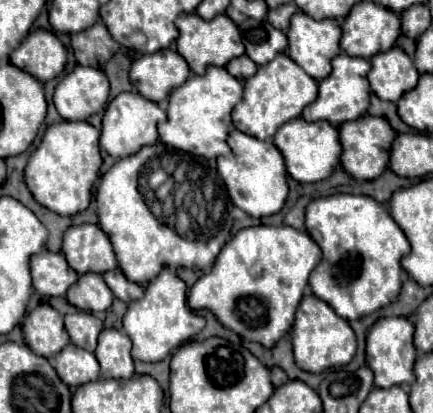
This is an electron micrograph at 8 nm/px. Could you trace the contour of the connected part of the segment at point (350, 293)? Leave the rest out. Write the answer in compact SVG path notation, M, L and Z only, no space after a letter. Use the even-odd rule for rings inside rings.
M333 194L307 206L307 232L321 248L321 262L309 276L315 296L327 300L343 320L359 320L397 300L401 290L401 258L411 246L383 204L369 196Z

